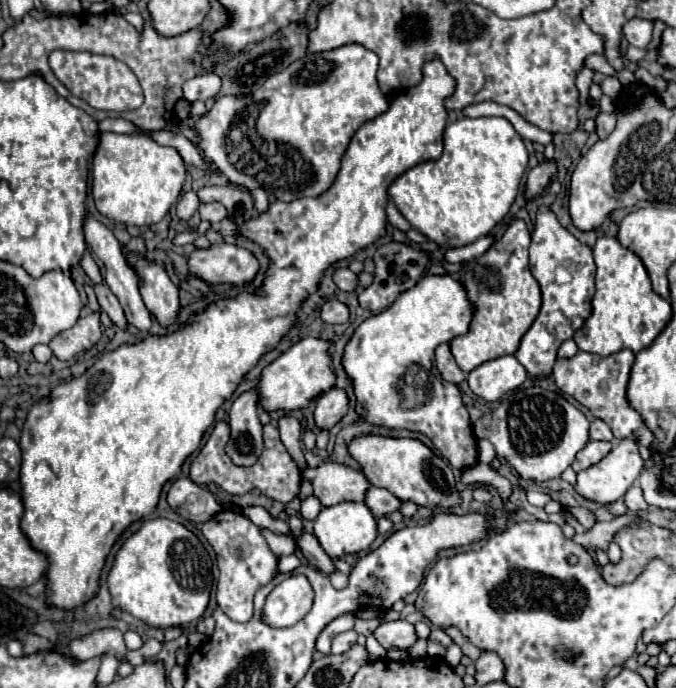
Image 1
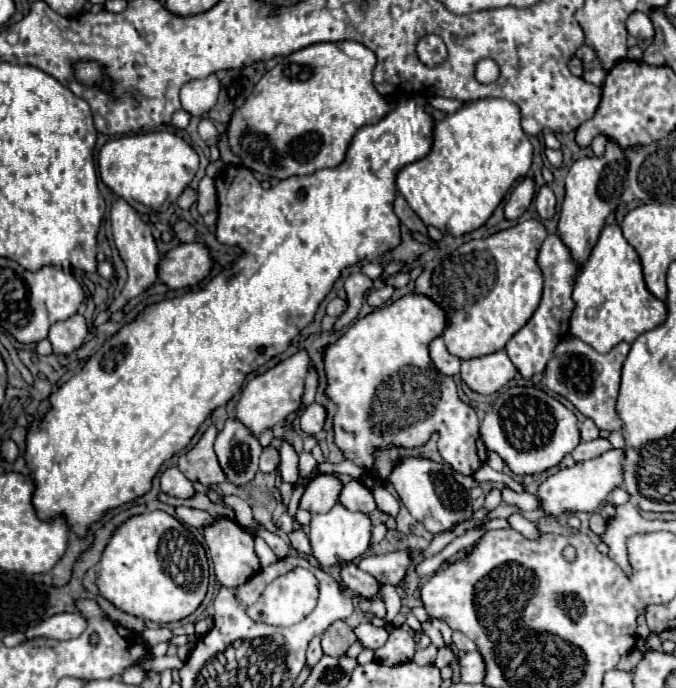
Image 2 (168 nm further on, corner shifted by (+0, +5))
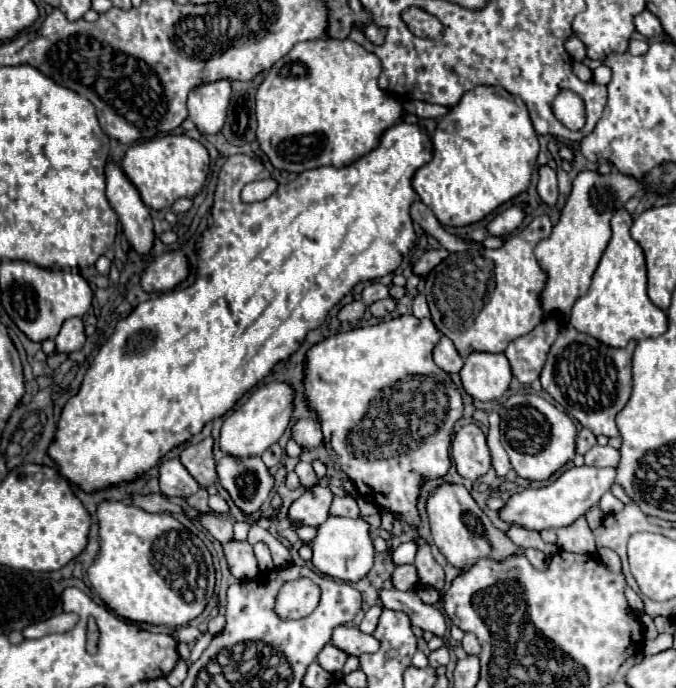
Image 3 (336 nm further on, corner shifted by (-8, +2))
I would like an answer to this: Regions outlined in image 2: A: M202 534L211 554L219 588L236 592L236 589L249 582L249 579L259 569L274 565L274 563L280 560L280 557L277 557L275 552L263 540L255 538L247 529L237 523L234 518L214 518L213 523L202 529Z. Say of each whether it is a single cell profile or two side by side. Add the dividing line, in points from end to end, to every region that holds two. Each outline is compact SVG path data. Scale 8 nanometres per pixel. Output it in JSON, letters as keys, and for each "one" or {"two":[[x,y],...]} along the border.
{"A":{"two":[[257,539],[254,542],[254,547],[262,566]]}}

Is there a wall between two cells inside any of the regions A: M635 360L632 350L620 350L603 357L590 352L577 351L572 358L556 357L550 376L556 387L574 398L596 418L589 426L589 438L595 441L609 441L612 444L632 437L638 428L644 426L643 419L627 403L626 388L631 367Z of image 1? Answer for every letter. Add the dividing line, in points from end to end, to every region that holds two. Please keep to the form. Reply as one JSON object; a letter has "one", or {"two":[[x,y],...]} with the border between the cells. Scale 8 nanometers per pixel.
{"A":{"two":[[596,419],[600,419],[610,429],[610,432],[617,441]]}}

